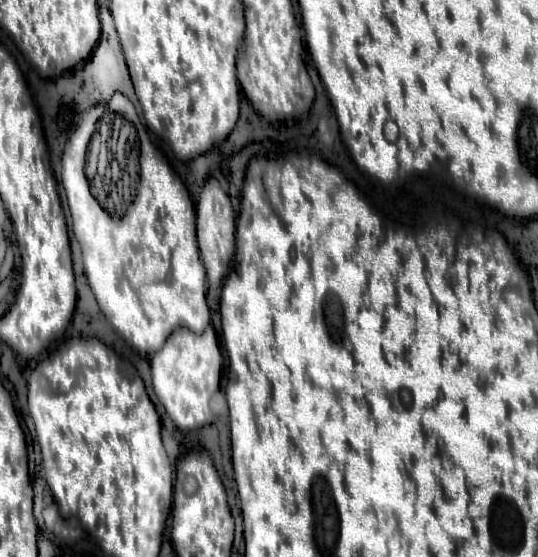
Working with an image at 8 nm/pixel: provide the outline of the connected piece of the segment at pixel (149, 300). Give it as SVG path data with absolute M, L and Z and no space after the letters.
M82 120L70 136L62 156L62 186L66 190L72 214L72 232L80 242L84 274L96 296L100 312L116 330L116 334L130 344L130 348L150 356L160 350L172 330L188 328L194 334L202 334L210 324L206 302L206 270L200 262L196 246L194 204L188 196L186 186L170 168L166 158L154 148L148 136L140 136L140 194L136 194L136 202L128 206L128 214L124 218L112 218L104 214L96 198L92 198L88 180L84 178L84 150L88 150L88 134L92 134L92 124Z

